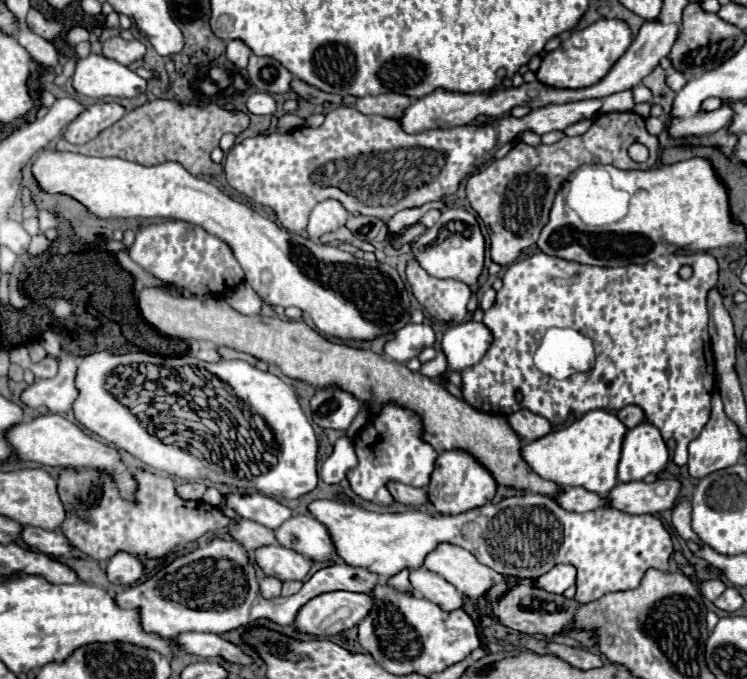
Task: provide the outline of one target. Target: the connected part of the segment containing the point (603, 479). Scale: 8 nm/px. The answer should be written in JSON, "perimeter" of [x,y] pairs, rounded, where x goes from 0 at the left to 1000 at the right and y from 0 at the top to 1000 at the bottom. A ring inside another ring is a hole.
{"perimeter":[[[790,604],[763,627],[736,636],[728,645],[699,654],[696,669],[704,683],[728,707],[744,710],[747,716],[776,716],[798,728],[814,728],[827,710],[825,689],[830,677],[833,645],[838,627],[811,604]]]}

